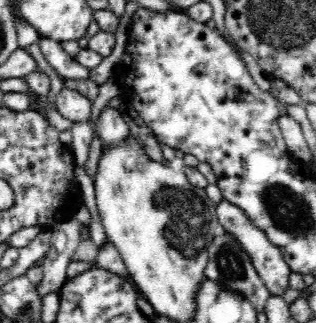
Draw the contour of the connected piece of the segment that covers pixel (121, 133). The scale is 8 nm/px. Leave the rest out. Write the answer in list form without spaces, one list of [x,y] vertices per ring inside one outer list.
[[[106,105],[100,113],[98,124],[94,125],[94,131],[101,140],[102,147],[117,145],[119,141],[131,137],[131,130],[123,120],[119,109]]]

